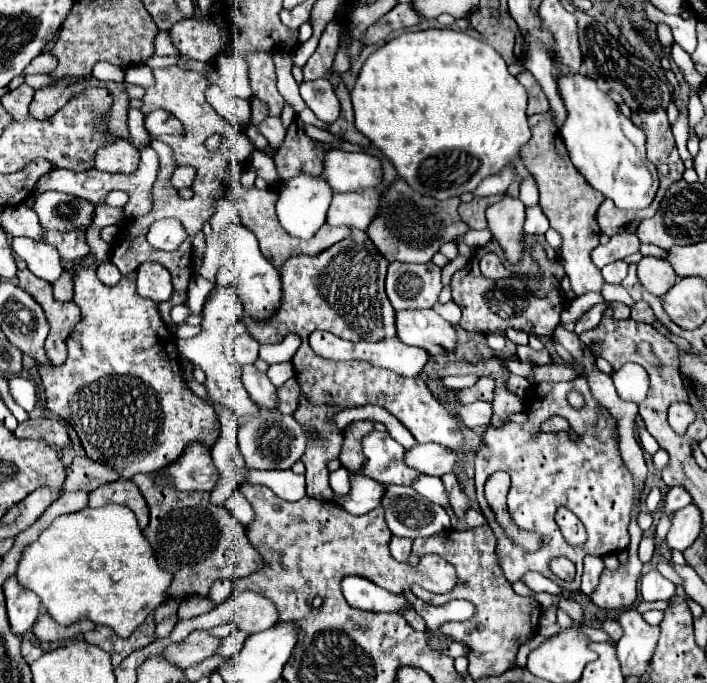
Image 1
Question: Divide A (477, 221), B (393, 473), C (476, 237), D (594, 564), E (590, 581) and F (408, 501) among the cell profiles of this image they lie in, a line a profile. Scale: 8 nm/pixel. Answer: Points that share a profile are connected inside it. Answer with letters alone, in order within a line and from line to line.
A
B
C
D E
F

